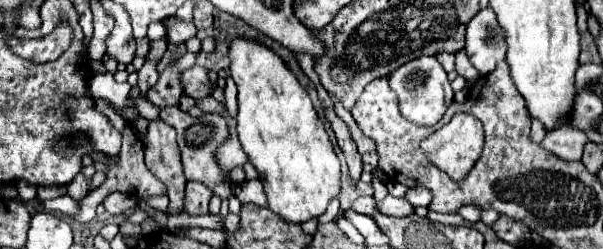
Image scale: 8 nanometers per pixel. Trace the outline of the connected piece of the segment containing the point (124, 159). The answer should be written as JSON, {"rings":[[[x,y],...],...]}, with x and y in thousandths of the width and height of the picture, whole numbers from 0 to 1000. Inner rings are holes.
{"rings":[[[159,398],[156,414],[159,414],[159,446],[172,454],[172,462],[182,478],[182,494],[199,526],[199,542],[202,542],[202,606],[196,614],[196,639],[192,639],[192,647],[176,655],[176,671],[179,671],[179,711],[176,711],[176,727],[172,727],[163,759],[149,767],[149,775],[133,807],[136,847],[133,847],[133,863],[126,871],[126,888],[133,888],[133,896],[149,896],[149,888],[156,880],[156,847],[159,847],[159,831],[166,823],[166,807],[169,807],[176,783],[189,775],[189,767],[199,767],[199,775],[209,775],[209,783],[222,783],[222,791],[275,783],[275,743],[272,743],[265,719],[259,719],[259,711],[249,695],[249,679],[242,671],[242,655],[239,655],[239,590],[235,590],[235,566],[229,558],[226,526],[222,526],[222,502],[219,502],[216,486],[202,478],[202,470],[182,430],[179,406]]]}

